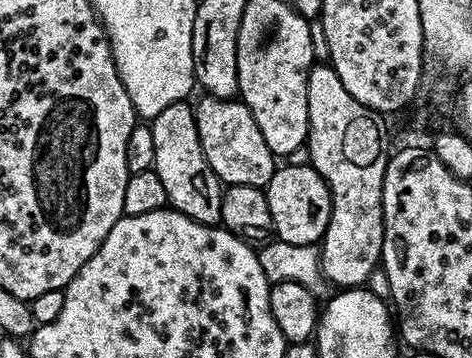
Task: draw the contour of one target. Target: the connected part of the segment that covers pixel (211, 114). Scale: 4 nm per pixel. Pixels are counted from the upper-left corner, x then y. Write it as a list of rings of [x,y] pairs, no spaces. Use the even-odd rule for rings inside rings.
[[[203,97],[200,103],[194,104],[194,108],[197,133],[201,137],[205,161],[209,161],[220,183],[266,188],[275,172],[277,157],[269,149],[269,145],[265,145],[265,137],[261,137],[261,129],[257,129],[257,121],[253,121],[251,110],[238,98],[210,97]]]

